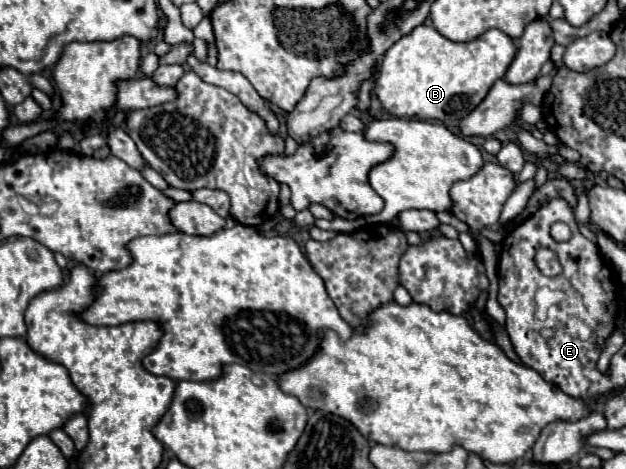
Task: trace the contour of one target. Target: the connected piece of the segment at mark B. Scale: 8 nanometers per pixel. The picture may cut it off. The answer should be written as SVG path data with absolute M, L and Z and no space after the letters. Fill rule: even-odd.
M423 23L415 27L409 35L401 37L381 59L379 77L375 83L375 95L383 103L383 107L395 117L419 117L419 119L437 119L441 123L455 123L469 115L487 95L491 85L507 73L507 67L515 59L517 43L509 35L499 29L489 29L481 37L455 43L443 37L435 27Z

